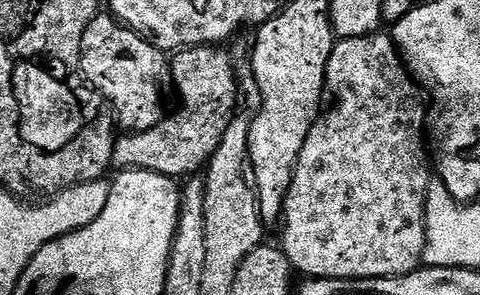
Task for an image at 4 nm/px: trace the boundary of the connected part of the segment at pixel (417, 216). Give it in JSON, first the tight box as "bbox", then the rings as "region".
{"bbox":[280,32,432,279],"region":[[[379,32],[360,36],[359,38],[343,38],[335,41],[334,51],[330,54],[326,69],[326,88],[324,105],[320,113],[310,125],[304,144],[298,150],[298,159],[294,164],[294,172],[290,176],[290,186],[282,200],[282,242],[280,249],[289,260],[291,267],[298,270],[307,279],[316,278],[399,278],[419,269],[423,265],[422,253],[426,247],[426,193],[430,191],[432,166],[428,161],[428,146],[424,141],[424,122],[418,118],[418,98],[414,95],[414,82],[394,39],[389,33]]]}

